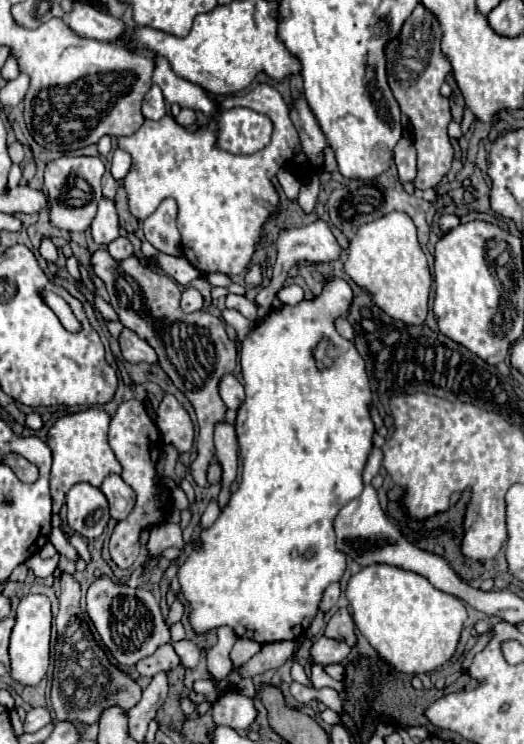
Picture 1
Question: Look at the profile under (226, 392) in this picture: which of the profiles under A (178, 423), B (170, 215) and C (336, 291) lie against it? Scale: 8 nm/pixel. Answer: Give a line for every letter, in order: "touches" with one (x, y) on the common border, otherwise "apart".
A: apart
B: apart
C: touches (244, 393)

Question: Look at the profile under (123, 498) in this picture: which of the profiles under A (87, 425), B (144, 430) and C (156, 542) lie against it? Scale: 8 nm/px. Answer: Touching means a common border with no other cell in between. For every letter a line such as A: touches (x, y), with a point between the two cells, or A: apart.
A: touches (107, 475)
B: touches (134, 493)
C: apart

